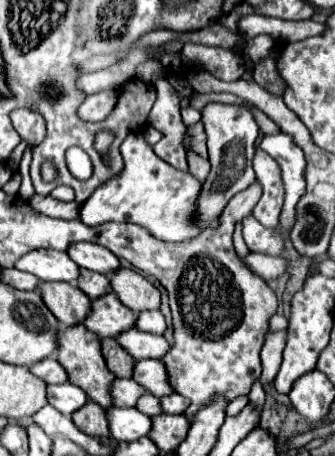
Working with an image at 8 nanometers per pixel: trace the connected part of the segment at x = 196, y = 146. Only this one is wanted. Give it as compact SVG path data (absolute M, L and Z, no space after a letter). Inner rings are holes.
M197 122L192 126L187 126L186 138L184 138L184 148L192 148L196 153L200 154L203 158L208 157L206 146L206 134L202 122Z

